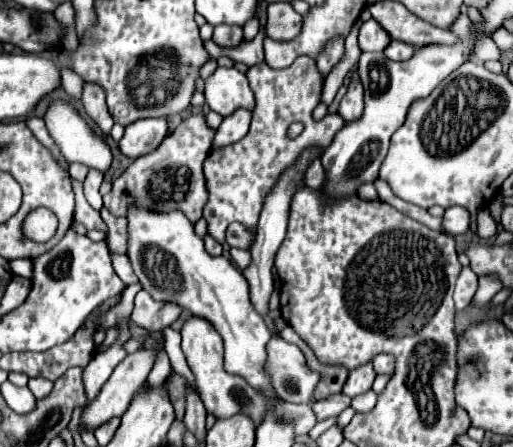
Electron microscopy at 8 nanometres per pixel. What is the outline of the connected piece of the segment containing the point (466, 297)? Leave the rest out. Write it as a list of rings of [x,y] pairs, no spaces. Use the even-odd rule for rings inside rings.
[[[463,268],[459,278],[457,278],[457,288],[455,288],[455,308],[457,308],[457,312],[461,312],[469,306],[471,298],[477,292],[477,286],[479,286],[477,274],[471,268]]]

